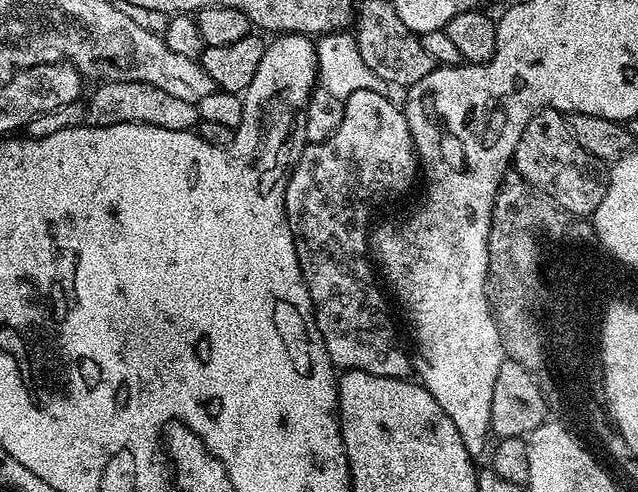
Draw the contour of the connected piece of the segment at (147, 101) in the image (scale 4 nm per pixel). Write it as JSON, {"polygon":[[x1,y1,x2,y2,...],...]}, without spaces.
{"polygon":[[111,81,94,88,93,96,87,99,87,119,94,127,120,123,146,123,163,129,193,131,198,126,196,103,171,97,171,93,163,93,163,89,155,89,155,85,133,81]]}

